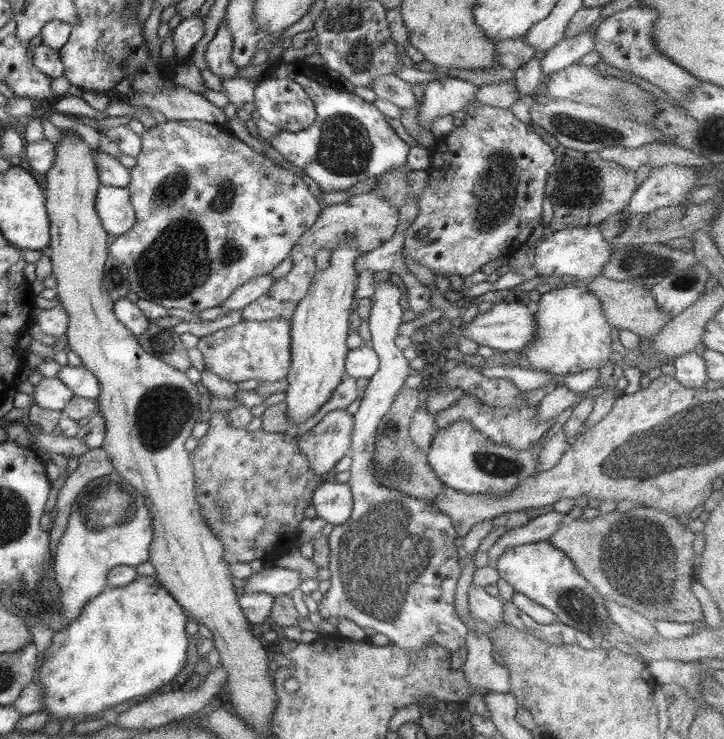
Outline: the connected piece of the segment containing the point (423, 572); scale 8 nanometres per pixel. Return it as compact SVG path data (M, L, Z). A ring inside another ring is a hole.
M388 281L373 288L373 295L369 297L371 302L367 318L371 336L369 347L378 357L378 367L375 374L365 381L360 392L362 399L359 409L352 417L352 441L348 450L352 461L348 470L350 478L346 482L352 494L352 509L349 518L343 524L334 526L326 537L329 548L327 568L330 572L330 586L319 598L318 614L323 619L329 616L346 618L369 633L383 634L388 638L388 642L392 642L407 654L418 652L430 642L452 653L464 645L467 627L457 617L453 607L453 595L460 576L462 554L453 543L457 534L452 527L451 519L439 512L432 501L409 497L381 486L371 475L374 432L409 374L408 361L393 343L397 326L407 317L407 313L398 305L400 290L394 284L388 284Z

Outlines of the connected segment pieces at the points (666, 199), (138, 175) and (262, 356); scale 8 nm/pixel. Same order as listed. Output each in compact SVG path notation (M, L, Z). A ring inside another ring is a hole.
M673 164L653 167L648 177L632 192L626 212L645 215L658 208L682 207L697 180L693 167Z
M198 120L159 121L155 126L144 129L140 134L140 151L136 156L135 166L131 167L128 173L129 182L126 187L135 220L126 233L121 234L108 245L108 255L121 261L127 268L127 280L131 293L135 293L141 300L147 300L165 309L181 309L196 314L207 308L219 307L219 304L239 286L250 279L269 275L279 262L288 256L295 241L315 222L322 209L318 200L313 197L307 185L299 177L275 165L261 153L253 151L247 144L237 139L225 125L212 125Z
M283 319L269 321L241 320L238 324L226 327L208 336L198 338L196 348L203 358L204 370L217 374L221 380L243 382L243 380L259 380L259 382L277 382L287 376L290 367L290 323Z

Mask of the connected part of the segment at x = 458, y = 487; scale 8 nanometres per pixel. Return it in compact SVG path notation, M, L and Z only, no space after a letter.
M453 422L437 431L426 453L427 466L433 469L443 485L465 494L506 493L519 481L537 474L534 466L543 443L539 439L525 450L511 450L501 446L472 427L469 422Z

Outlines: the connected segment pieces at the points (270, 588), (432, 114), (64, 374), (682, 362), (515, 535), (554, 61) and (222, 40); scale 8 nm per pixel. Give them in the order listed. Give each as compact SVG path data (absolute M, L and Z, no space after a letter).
M283 567L262 568L258 572L251 573L244 580L244 587L240 593L263 592L276 597L287 595L301 582L300 574Z
M457 78L434 79L424 84L423 100L417 120L423 130L430 130L430 122L439 116L463 110L475 99L478 87Z
M64 365L56 377L72 392L73 397L93 400L98 397L98 380L83 366Z
M693 351L671 360L675 380L687 389L699 389L708 378L704 360Z
M553 510L530 519L525 526L506 530L487 551L488 564L493 565L505 548L535 541L548 541L552 533L560 527L563 519L564 515Z
M589 28L574 38L563 38L553 48L545 51L544 56L538 60L541 73L545 75L557 73L591 51L593 48L591 32L595 32L595 29Z
M222 20L218 24L213 38L207 43L204 52L208 70L220 79L237 78L239 69L230 62L233 44L228 24Z

